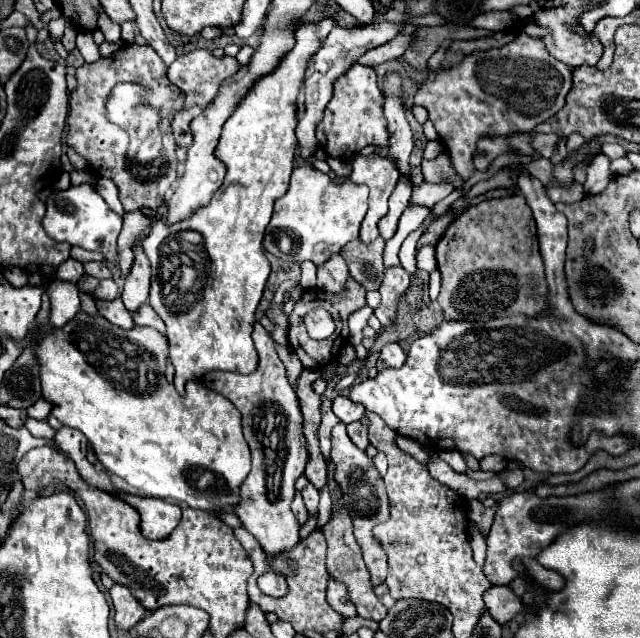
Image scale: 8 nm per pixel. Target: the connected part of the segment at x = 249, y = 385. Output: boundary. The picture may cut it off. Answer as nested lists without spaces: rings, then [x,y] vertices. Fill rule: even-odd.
[[[256,322],[252,340],[258,352],[258,368],[252,374],[236,374],[214,370],[204,374],[200,382],[220,394],[224,394],[242,414],[244,438],[252,452],[252,470],[248,478],[240,486],[240,500],[232,506],[232,512],[240,518],[242,526],[256,536],[262,548],[274,556],[280,552],[288,552],[300,540],[300,524],[290,512],[290,502],[294,498],[294,482],[304,474],[304,466],[308,462],[308,448],[304,446],[302,434],[302,414],[298,408],[298,396],[286,378],[286,368],[276,354],[276,344],[266,332],[266,328]],[[268,404],[270,404],[270,420],[268,420]],[[254,410],[264,416],[260,424],[254,418]]]

